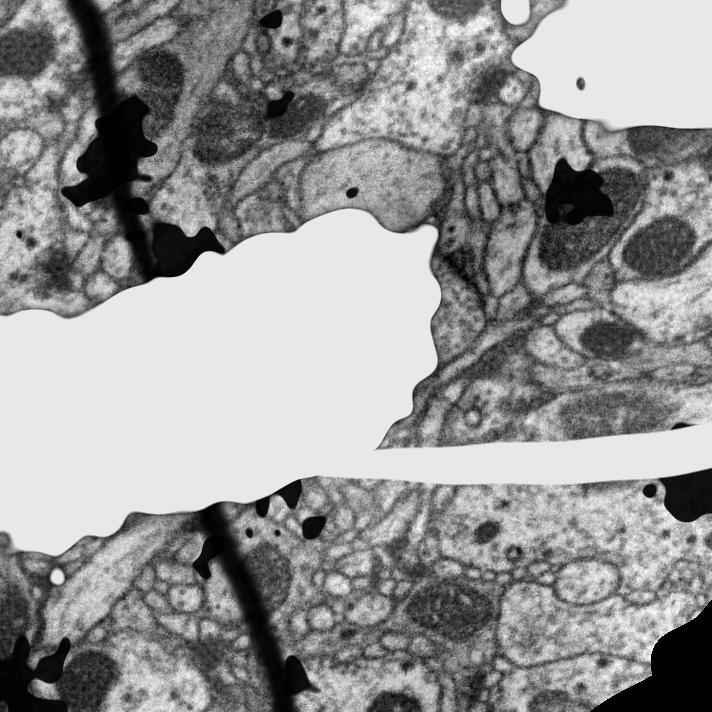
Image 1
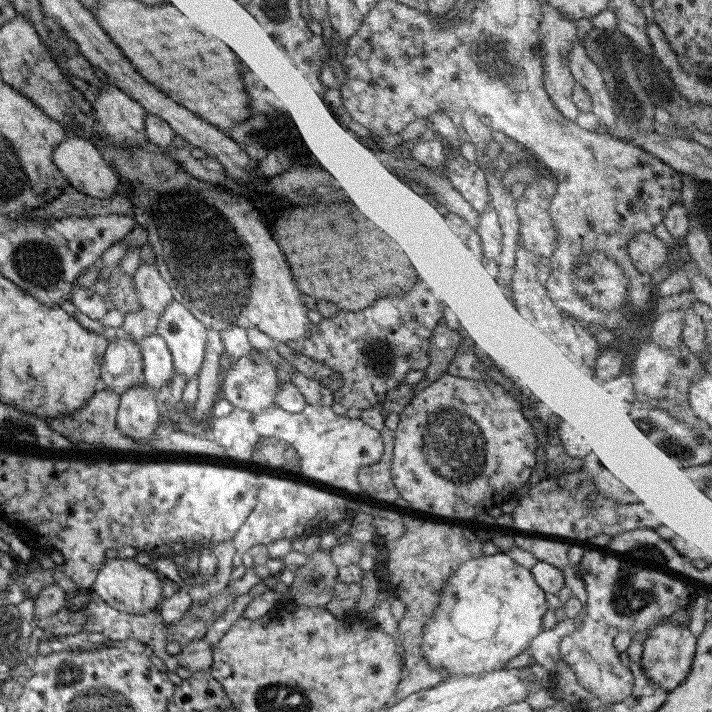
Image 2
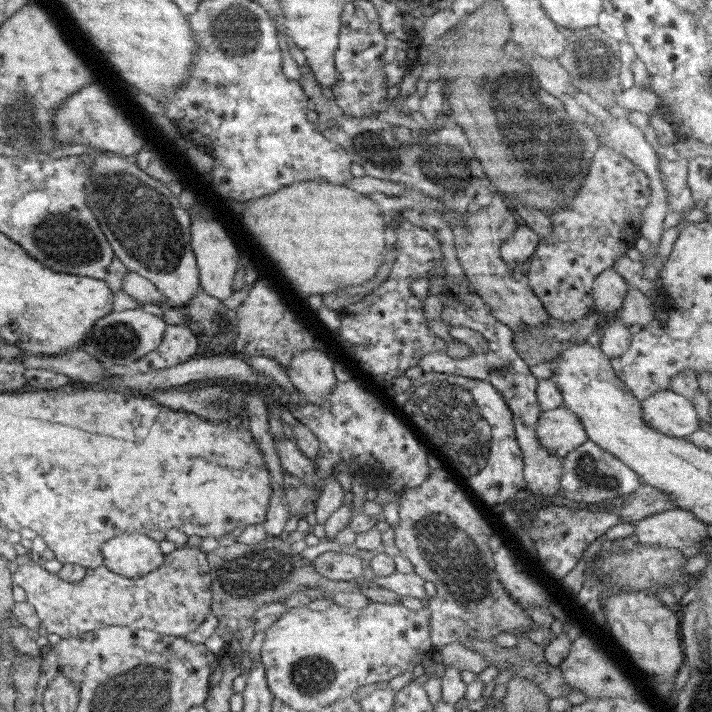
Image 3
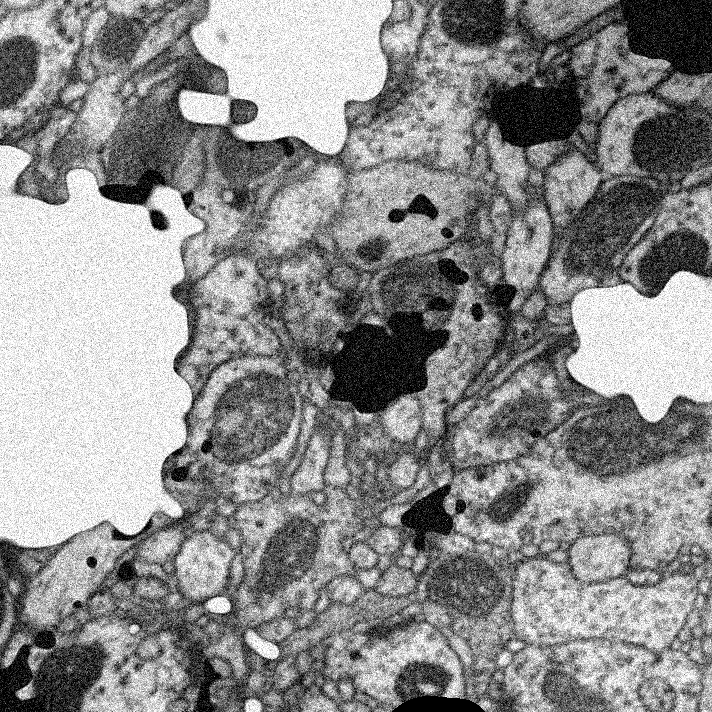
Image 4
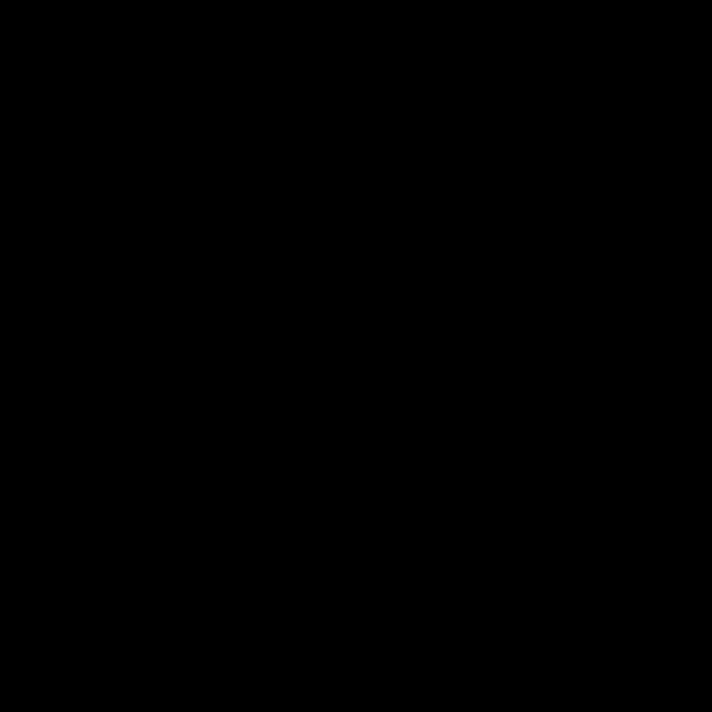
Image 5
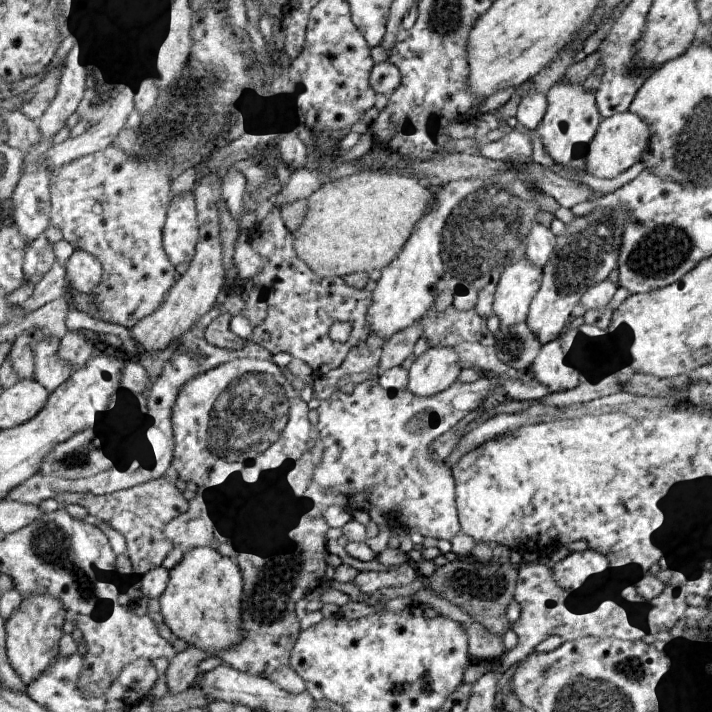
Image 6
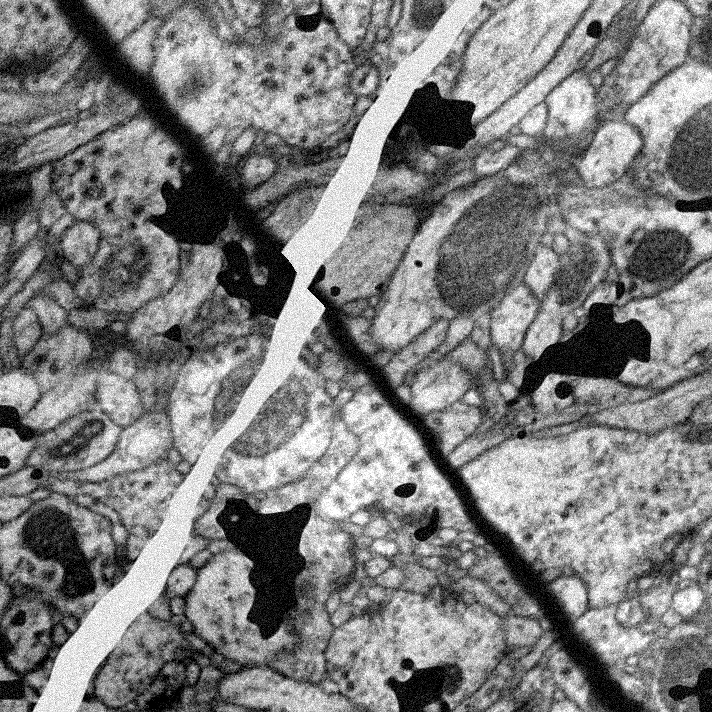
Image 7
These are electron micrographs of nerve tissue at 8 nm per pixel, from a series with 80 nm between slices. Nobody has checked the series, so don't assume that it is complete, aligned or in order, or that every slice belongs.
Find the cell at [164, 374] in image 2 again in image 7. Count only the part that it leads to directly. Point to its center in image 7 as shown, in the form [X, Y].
[583, 270]

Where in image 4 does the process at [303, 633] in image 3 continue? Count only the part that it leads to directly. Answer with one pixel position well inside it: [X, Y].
[415, 668]

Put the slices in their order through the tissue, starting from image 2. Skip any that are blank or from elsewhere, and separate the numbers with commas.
2, 7, 6, 3, 1, 4

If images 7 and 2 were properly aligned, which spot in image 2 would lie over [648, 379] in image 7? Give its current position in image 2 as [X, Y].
[39, 403]

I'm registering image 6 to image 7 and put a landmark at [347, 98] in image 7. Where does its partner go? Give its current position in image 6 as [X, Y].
[371, 94]

